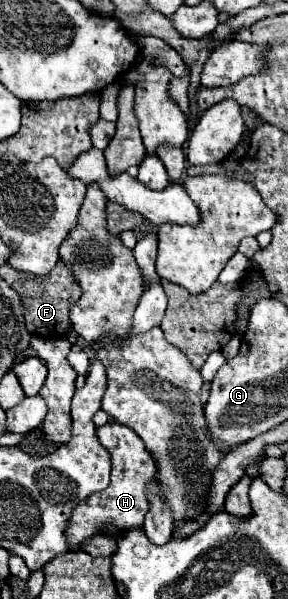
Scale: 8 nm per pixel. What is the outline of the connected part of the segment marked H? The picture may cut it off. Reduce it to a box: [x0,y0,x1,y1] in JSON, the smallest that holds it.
[66,421,156,549]

